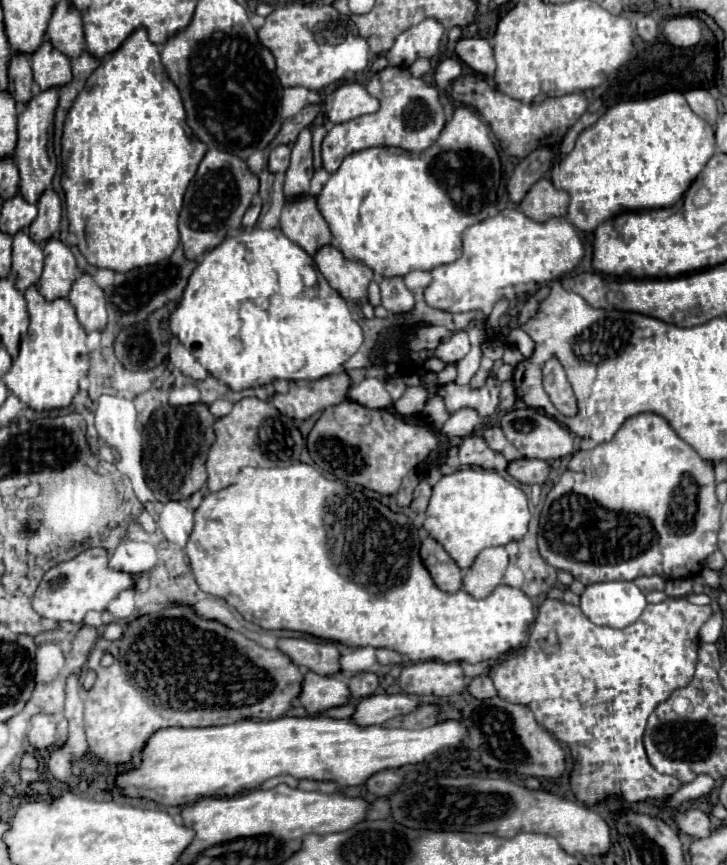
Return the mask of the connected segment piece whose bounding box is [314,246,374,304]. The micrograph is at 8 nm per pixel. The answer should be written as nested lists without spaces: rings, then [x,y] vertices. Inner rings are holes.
[[[322,246],[314,254],[314,262],[324,278],[336,288],[344,298],[362,304],[368,294],[368,284],[374,272],[360,260],[348,260],[338,248]]]

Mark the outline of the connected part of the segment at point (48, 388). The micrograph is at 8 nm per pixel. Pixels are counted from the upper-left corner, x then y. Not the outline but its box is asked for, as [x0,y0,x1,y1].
[4,286,90,412]

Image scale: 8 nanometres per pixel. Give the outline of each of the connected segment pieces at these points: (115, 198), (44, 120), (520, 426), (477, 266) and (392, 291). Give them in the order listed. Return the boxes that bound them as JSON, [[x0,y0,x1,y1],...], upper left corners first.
[[62,28,206,274],[14,88,58,204],[500,408,574,460],[424,208,584,314],[380,276,414,314]]

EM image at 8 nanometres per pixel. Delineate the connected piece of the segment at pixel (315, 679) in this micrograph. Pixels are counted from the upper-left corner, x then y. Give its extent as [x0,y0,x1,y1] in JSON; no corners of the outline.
[300,672,350,714]

